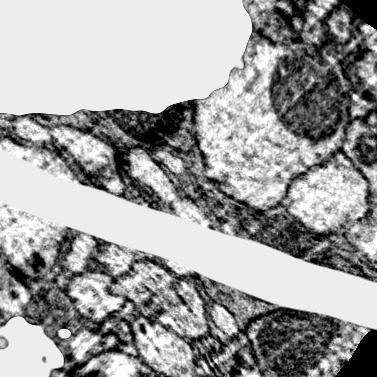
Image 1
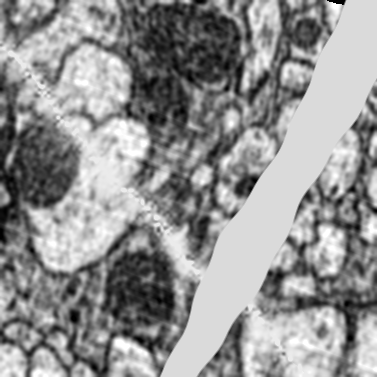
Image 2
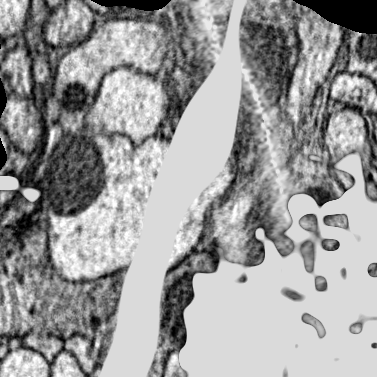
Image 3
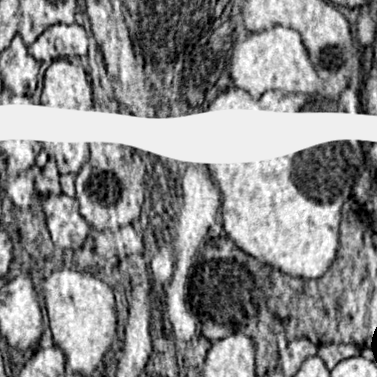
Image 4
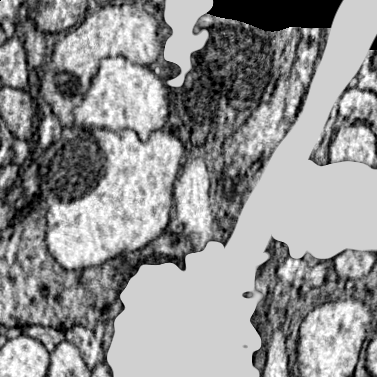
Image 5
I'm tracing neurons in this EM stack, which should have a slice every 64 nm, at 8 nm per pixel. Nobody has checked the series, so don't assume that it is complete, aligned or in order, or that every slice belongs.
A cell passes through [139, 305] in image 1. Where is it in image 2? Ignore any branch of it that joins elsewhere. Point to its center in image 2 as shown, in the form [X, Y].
[248, 174]

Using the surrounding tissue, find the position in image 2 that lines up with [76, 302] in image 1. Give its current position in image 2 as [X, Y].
[338, 263]

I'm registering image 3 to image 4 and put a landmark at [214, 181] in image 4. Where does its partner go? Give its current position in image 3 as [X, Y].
[221, 196]

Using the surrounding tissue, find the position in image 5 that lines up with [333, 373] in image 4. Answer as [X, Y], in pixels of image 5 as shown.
[47, 355]

